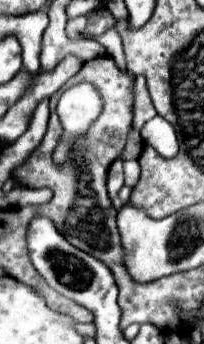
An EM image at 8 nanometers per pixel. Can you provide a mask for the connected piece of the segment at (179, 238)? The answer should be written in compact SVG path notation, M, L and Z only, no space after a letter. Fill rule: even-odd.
M127 202L123 206L123 210L117 214L117 226L119 226L119 234L121 234L121 246L123 246L123 264L135 282L147 284L161 276L157 272L165 272L165 270L161 270L161 266L157 266L157 264L161 264L159 260L155 260L157 256L169 256L169 260L163 260L163 262L175 262L175 260L185 262L185 256L187 256L185 214L171 214L163 220L151 220L145 212L133 208ZM151 272L155 272L155 274L151 274Z

